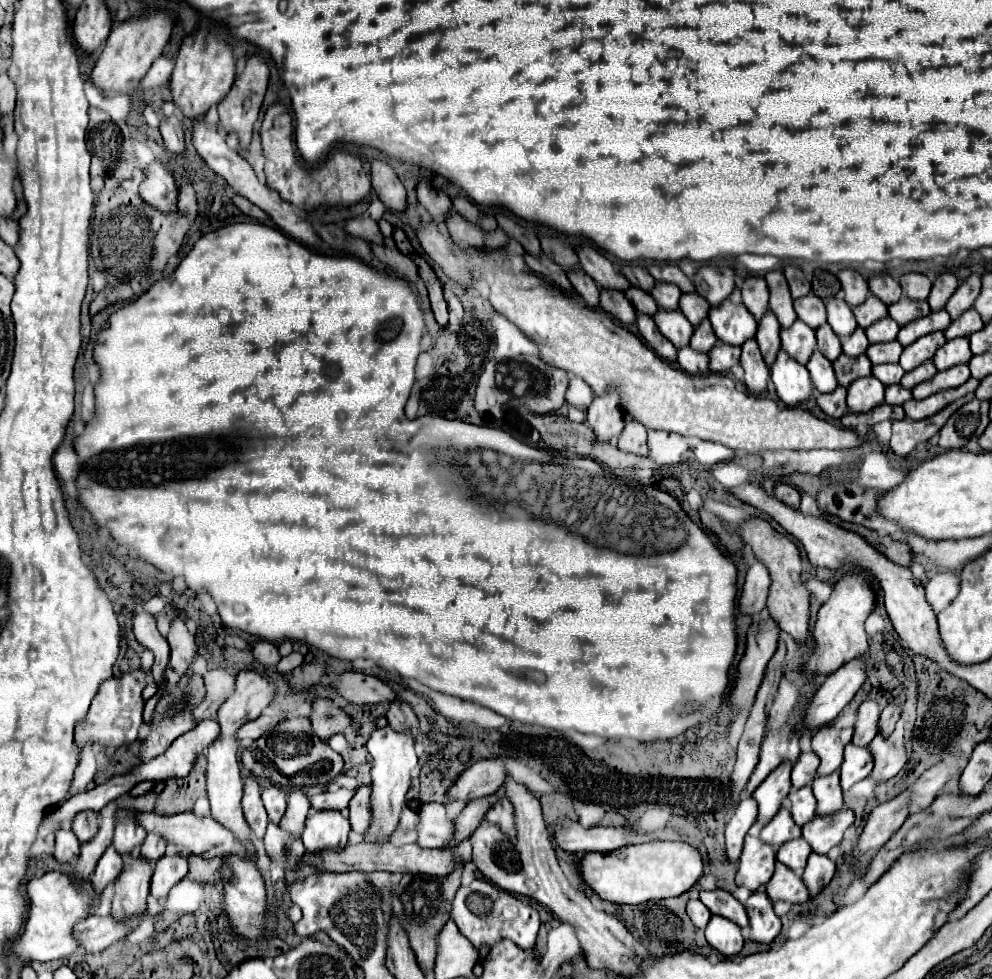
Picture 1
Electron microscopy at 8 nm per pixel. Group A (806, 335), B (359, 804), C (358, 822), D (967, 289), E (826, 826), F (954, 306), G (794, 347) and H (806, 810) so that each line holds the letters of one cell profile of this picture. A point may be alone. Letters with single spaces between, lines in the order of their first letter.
A G
B C
D F
E
H

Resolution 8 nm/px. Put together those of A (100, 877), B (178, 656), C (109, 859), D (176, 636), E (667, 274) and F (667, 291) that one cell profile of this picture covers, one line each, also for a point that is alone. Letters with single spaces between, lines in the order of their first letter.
A C
B D
E
F

